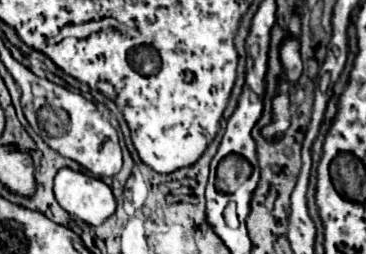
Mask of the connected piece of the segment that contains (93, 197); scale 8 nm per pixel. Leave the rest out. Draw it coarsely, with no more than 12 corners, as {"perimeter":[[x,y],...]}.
{"perimeter":[[58,170],[54,194],[70,216],[100,226],[116,210],[100,178]]}

